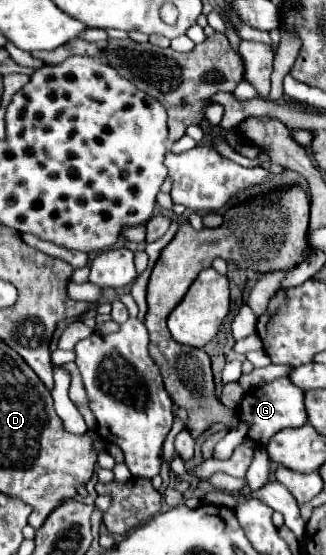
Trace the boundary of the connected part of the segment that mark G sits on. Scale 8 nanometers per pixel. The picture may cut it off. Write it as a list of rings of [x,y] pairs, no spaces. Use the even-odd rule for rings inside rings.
[[[288,377],[270,381],[262,387],[256,387],[256,389],[248,389],[240,401],[238,417],[242,417],[242,421],[246,421],[246,425],[250,425],[246,437],[250,441],[254,441],[256,447],[266,447],[274,433],[278,433],[286,427],[300,427],[306,423],[304,391],[298,389],[296,385],[292,385]]]

